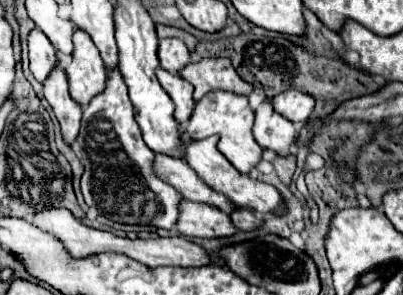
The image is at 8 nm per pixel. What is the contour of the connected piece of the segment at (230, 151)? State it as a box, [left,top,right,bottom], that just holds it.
[185,90,263,174]

